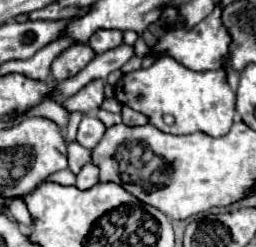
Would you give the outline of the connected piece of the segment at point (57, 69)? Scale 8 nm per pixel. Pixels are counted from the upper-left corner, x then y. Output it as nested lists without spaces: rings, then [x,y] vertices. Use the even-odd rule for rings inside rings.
[[[71,46],[67,48],[51,66],[51,76],[55,82],[63,82],[67,78],[77,76],[91,60],[95,58],[95,52],[91,52],[89,46]]]

